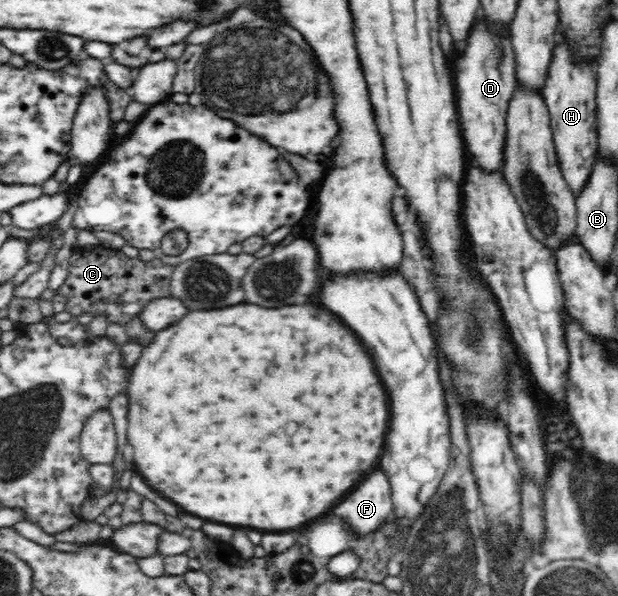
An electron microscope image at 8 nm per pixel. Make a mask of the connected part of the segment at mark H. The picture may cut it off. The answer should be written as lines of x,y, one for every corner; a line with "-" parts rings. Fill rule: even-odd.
565,43
552,47
551,63
544,74
544,85
541,90
546,106
550,110
550,126
556,154
563,177
566,178
574,196
579,195
593,165
597,161
595,151
598,145
598,124
596,113
597,80
593,77
593,65
573,63
571,51

